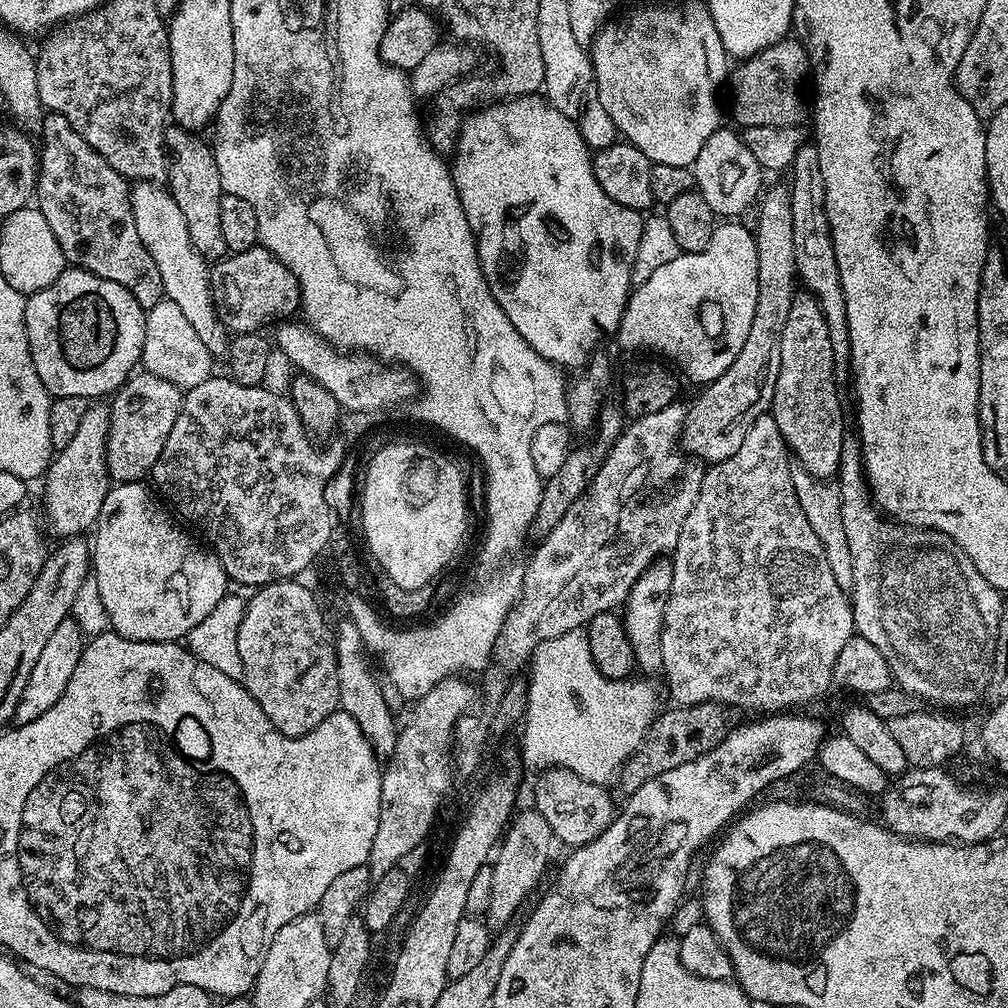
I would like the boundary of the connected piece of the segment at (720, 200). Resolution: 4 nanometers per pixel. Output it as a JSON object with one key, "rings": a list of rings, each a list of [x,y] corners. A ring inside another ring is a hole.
{"rings":[[[722,126],[698,150],[698,158],[691,164],[694,177],[695,191],[700,192],[706,200],[710,210],[720,218],[736,218],[739,212],[744,212],[748,207],[757,203],[762,192],[761,166],[752,154],[749,147],[743,142],[739,131],[731,132],[728,126]]]}

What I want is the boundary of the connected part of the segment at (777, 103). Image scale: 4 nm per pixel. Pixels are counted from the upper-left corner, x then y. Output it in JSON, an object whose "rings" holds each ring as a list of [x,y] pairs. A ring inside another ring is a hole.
{"rings":[[[785,38],[774,42],[774,46],[766,46],[766,50],[741,59],[737,64],[740,65],[731,69],[730,84],[732,80],[732,116],[741,129],[750,126],[794,127],[805,123],[806,100],[800,97],[800,87],[803,84],[805,87],[810,65],[804,45],[799,39]]]}

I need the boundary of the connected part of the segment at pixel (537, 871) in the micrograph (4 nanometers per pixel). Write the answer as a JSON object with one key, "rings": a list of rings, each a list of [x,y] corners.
{"rings":[[[517,811],[511,817],[490,864],[492,870],[490,906],[486,913],[489,929],[499,930],[513,923],[512,919],[515,918],[516,911],[523,906],[524,899],[531,894],[548,868],[548,859],[552,856],[552,844],[554,845],[552,831],[540,812]]]}

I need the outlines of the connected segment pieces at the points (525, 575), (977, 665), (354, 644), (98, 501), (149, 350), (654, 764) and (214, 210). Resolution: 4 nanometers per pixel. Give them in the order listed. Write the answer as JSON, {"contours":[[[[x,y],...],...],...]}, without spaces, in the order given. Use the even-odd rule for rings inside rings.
{"contours":[[[[677,402],[654,414],[635,417],[608,451],[608,457],[602,462],[588,491],[574,502],[574,506],[570,506],[570,510],[566,510],[562,522],[550,530],[546,539],[535,545],[537,548],[533,550],[528,565],[522,568],[516,603],[502,622],[502,630],[492,647],[491,659],[501,665],[493,663],[483,673],[482,700],[488,706],[495,706],[508,688],[510,673],[504,668],[518,667],[523,659],[531,657],[550,638],[558,638],[575,628],[584,628],[598,614],[619,609],[628,599],[634,582],[653,560],[661,554],[671,553],[676,547],[682,522],[698,498],[706,471],[705,465],[680,445],[686,411],[682,404]]],[[[852,438],[845,439],[842,446],[838,487],[842,498],[846,543],[850,546],[850,562],[854,566],[850,603],[856,632],[866,638],[866,642],[870,642],[878,654],[888,659],[893,681],[902,691],[920,700],[929,700],[932,703],[929,705],[944,710],[970,707],[976,699],[981,699],[987,686],[995,635],[998,634],[1001,589],[990,586],[990,582],[978,574],[978,566],[974,566],[956,541],[946,534],[915,526],[892,528],[893,521],[882,515],[866,491],[860,446]]],[[[351,618],[334,628],[336,638],[336,657],[338,658],[338,694],[340,695],[340,708],[358,722],[362,734],[372,744],[377,757],[387,758],[392,755],[396,745],[396,733],[398,731],[398,720],[395,720],[393,709],[388,707],[384,700],[381,685],[376,685],[376,678],[372,674],[372,668],[368,665],[369,653],[362,642],[362,634],[358,634],[358,626],[354,626]]],[[[89,403],[86,415],[74,434],[73,440],[59,449],[48,465],[43,477],[43,519],[52,527],[56,538],[76,538],[91,529],[100,518],[102,502],[110,487],[108,474],[108,425],[112,422],[112,409],[107,403]]],[[[170,299],[159,300],[154,307],[147,309],[144,318],[144,345],[140,355],[143,371],[154,374],[158,378],[166,378],[166,382],[174,382],[181,390],[198,386],[198,382],[206,382],[213,375],[214,357],[202,338],[198,338],[194,326],[182,315],[179,306],[174,306]]],[[[685,704],[671,707],[665,712],[663,709],[657,715],[647,728],[643,742],[620,768],[618,780],[620,779],[620,788],[625,797],[632,796],[634,790],[638,790],[638,786],[643,786],[645,782],[650,782],[650,778],[658,778],[658,774],[666,774],[666,770],[674,770],[674,766],[682,766],[682,762],[692,762],[728,737],[730,712],[725,705]]],[[[165,127],[164,146],[169,158],[166,187],[178,202],[182,218],[186,218],[190,242],[203,254],[205,260],[215,262],[228,252],[226,242],[222,242],[222,226],[218,219],[218,206],[225,190],[209,141],[199,140],[196,136],[199,135],[195,131],[186,128]]]]}

